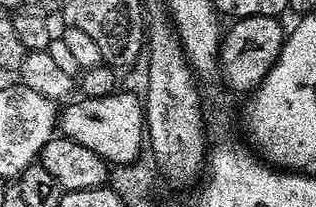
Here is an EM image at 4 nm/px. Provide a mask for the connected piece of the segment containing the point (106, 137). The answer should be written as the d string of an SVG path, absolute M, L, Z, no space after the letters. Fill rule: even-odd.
M119 89L105 96L79 97L76 103L70 103L57 115L58 130L66 138L77 141L77 145L85 145L85 149L93 149L93 153L107 160L108 164L134 162L137 156L135 143L142 144L145 139L145 107L140 96Z

